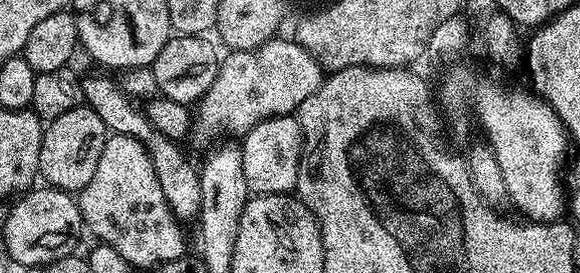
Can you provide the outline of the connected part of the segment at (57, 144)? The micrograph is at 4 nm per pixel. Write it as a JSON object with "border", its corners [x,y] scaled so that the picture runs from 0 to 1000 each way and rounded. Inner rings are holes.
{"border":[[[141,388],[116,403],[116,418],[102,418],[102,432],[83,443],[76,473],[74,520],[67,535],[69,656],[83,685],[102,689],[121,711],[138,707],[150,667],[157,667],[171,608],[178,535],[191,495],[188,465],[178,447],[178,432],[171,432],[171,418],[164,418],[164,403]]]}

